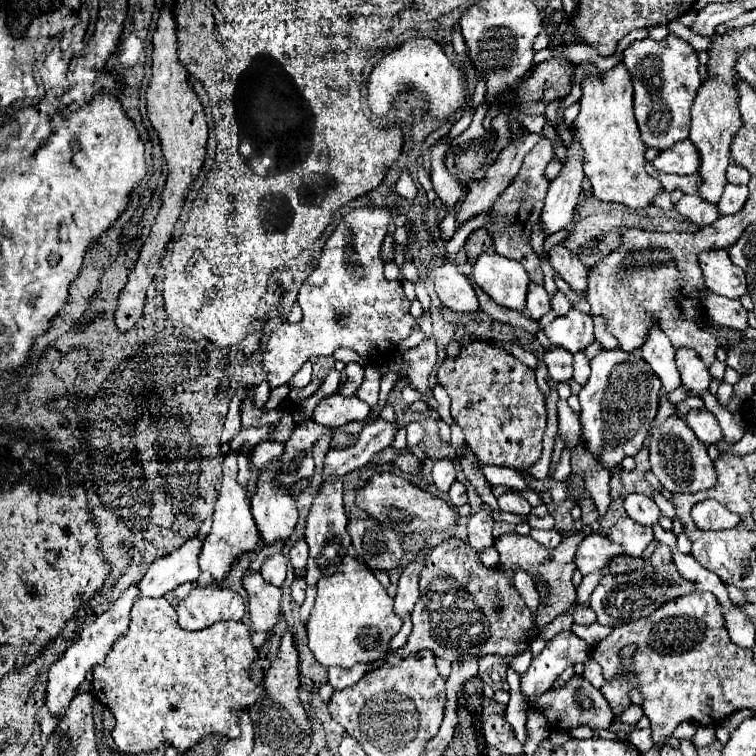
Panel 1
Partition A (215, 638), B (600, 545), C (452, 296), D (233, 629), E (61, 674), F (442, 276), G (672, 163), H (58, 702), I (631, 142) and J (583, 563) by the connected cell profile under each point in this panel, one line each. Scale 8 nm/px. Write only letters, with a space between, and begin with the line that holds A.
A D
B J
C F
E H
G
I

